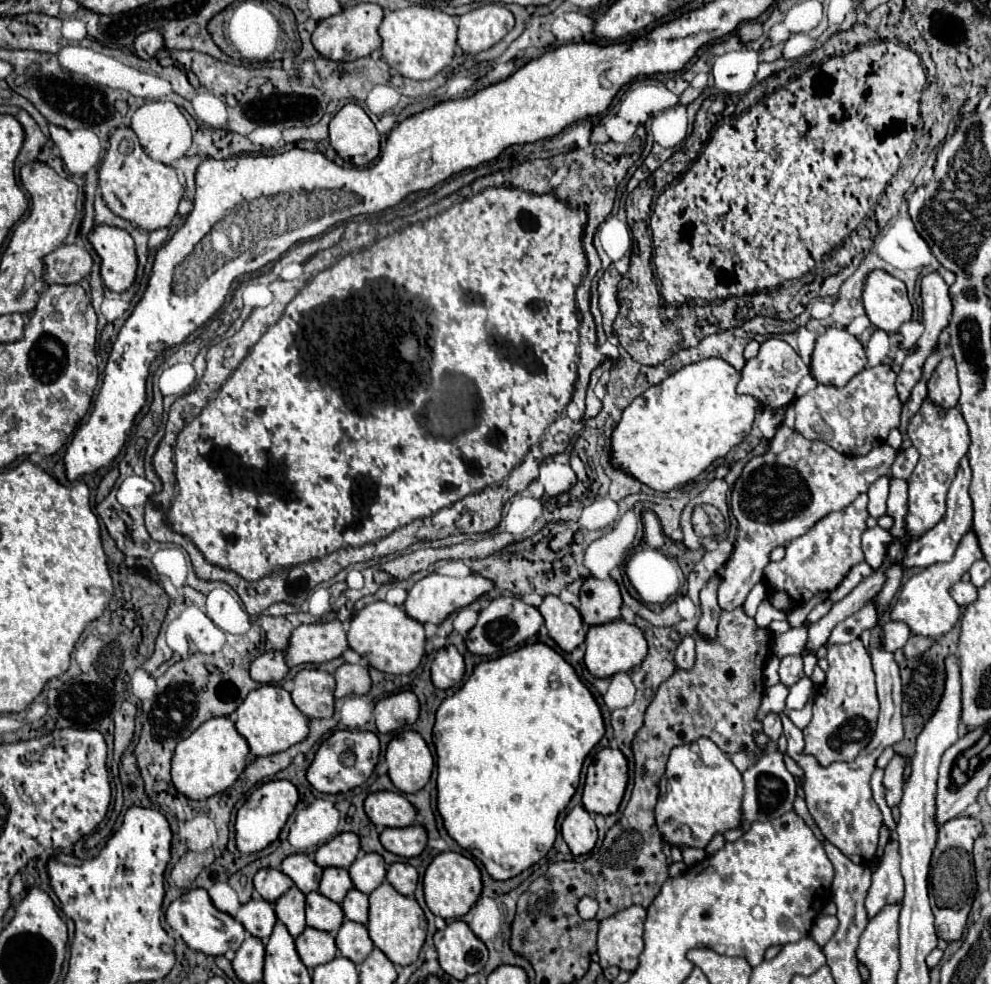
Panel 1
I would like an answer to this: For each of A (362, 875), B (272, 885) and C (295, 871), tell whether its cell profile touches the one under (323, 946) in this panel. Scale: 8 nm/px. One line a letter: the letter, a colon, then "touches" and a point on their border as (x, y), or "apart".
A: apart
B: apart
C: apart

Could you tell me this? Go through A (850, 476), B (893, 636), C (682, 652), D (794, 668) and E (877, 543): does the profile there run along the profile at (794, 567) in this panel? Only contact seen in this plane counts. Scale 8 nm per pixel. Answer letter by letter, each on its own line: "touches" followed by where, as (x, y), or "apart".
A: touches (825, 516)
B: apart
C: apart
D: apart
E: touches (860, 545)

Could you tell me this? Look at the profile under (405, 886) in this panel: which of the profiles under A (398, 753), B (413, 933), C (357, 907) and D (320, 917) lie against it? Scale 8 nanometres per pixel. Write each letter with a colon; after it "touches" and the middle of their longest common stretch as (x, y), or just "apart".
A: apart
B: touches (397, 890)
C: apart
D: apart

